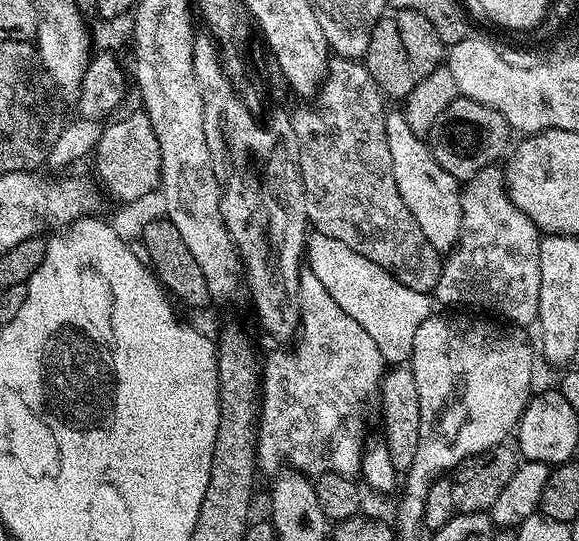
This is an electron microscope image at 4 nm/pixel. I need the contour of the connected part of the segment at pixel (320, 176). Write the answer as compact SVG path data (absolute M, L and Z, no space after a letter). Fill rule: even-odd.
M335 56L331 60L326 70L325 78L316 94L317 101L318 105L312 106L311 109L293 110L292 113L294 135L299 141L300 147L300 171L301 178L304 181L307 222L315 232L328 235L332 239L340 239L340 243L345 243L347 247L352 247L352 251L360 251L360 255L364 255L364 259L372 259L372 263L384 267L384 271L388 271L397 281L404 283L404 287L412 287L412 291L422 291L427 295L433 294L434 288L440 283L440 273L444 257L443 254L436 251L436 247L432 247L432 243L428 243L428 239L424 239L424 231L420 231L412 211L408 211L408 207L404 207L404 199L400 199L400 191L396 187L396 175L392 175L392 154L388 152L388 135L386 134L388 106L385 105L387 102L384 100L383 93L378 90L378 85L372 79L372 75L368 75L365 64L361 60ZM409 269L418 277L426 277L429 273L431 273L431 277L424 283L418 282L406 274Z

